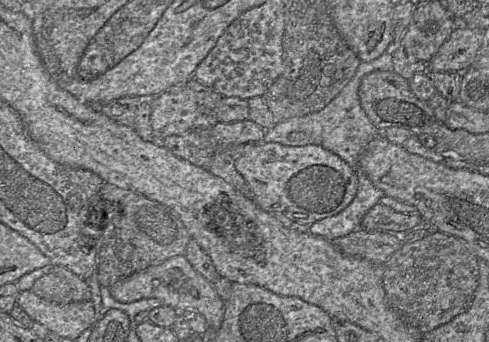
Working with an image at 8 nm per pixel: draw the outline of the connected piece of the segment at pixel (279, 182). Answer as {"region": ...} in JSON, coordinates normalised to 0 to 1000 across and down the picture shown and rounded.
{"region":[[[562,415],[503,424],[481,491],[507,538],[515,582],[544,620],[579,623],[607,652],[634,658],[691,626],[728,570],[728,500],[654,424],[599,430]]]}

